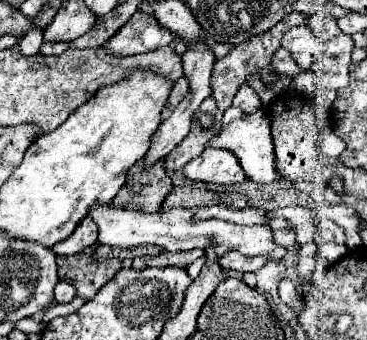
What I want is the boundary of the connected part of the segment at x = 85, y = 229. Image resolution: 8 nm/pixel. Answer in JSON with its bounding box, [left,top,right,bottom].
[53,216,97,256]

